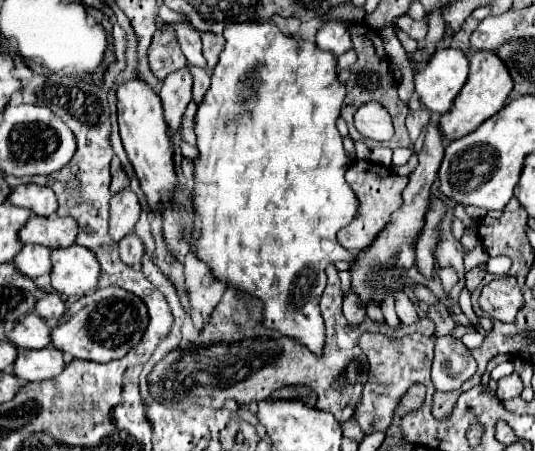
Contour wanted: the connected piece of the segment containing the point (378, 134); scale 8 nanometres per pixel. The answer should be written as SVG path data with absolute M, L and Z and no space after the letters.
M370 101L361 105L355 113L355 127L365 139L373 141L389 141L393 137L393 123L383 105L377 101Z

